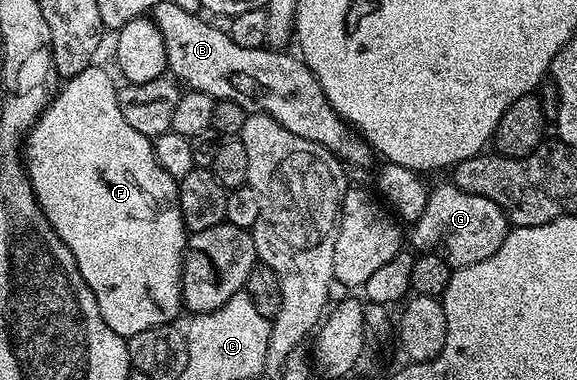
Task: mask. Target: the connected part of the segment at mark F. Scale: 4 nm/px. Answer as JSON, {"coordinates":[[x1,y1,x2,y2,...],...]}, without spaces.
{"coordinates":[[91,66,83,70,80,74,69,77,54,93,46,109,42,112,42,117,34,123,24,140,24,167,27,176,30,177,30,185,35,196,38,197,38,204,42,207,46,220,54,229,55,234,65,242,72,250,76,258,76,266,84,278,86,285,92,290,96,298,96,306,100,306,100,314,116,334,123,338,129,338,140,334,140,330,148,330,152,326,161,324,173,324,179,318,178,311,183,311,181,276,183,256,186,254,188,229,182,211,178,209,178,181,173,180,169,174,160,166,160,162,154,153,154,145,151,137,140,134,140,130,132,130,128,122,124,122,122,113,122,101,119,89,114,89,115,77,105,72,102,68]]}

